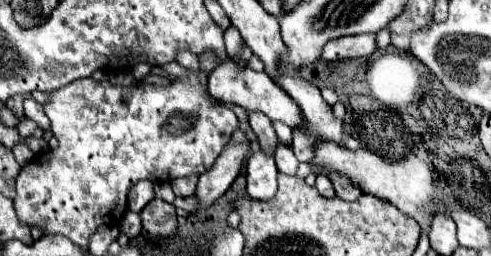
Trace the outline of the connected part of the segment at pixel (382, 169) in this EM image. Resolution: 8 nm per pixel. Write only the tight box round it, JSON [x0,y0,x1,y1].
[311,144,437,234]

